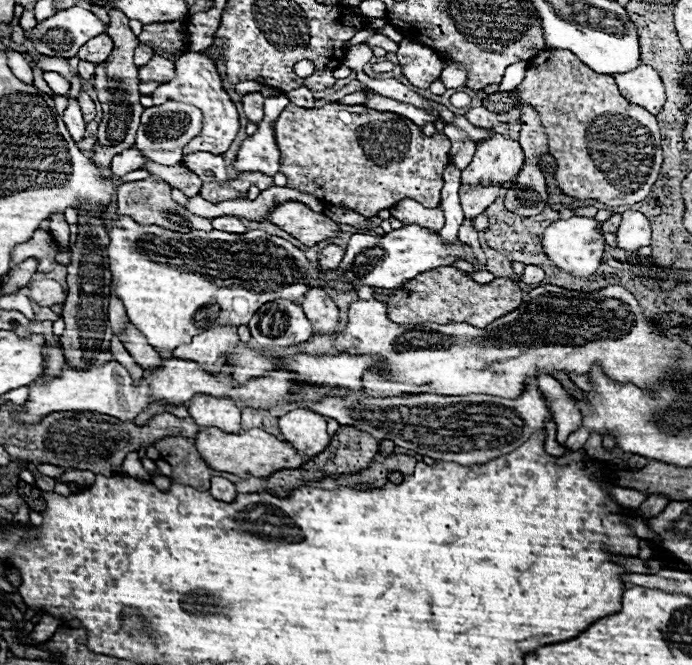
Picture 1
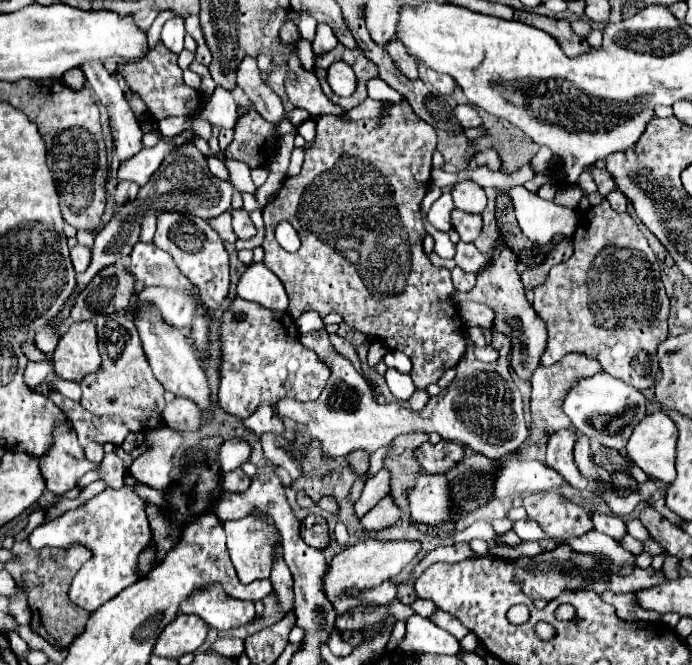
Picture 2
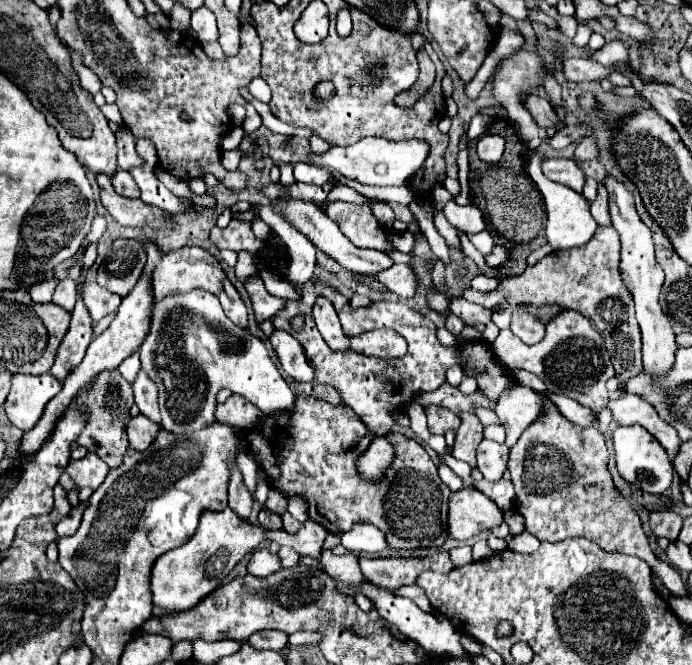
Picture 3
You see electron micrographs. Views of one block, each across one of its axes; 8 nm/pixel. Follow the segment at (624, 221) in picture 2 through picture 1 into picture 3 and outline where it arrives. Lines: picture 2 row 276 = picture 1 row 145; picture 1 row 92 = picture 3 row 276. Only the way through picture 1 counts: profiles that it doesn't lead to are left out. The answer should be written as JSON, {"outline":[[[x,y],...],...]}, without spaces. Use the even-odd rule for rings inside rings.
{"outline":[[[600,226],[596,228],[592,240],[584,244],[584,248],[568,248],[560,252],[550,252],[536,266],[526,268],[520,276],[498,282],[496,290],[482,294],[480,290],[466,288],[462,292],[462,298],[472,304],[480,304],[484,308],[492,308],[502,302],[508,302],[514,310],[510,330],[526,344],[538,344],[540,338],[544,336],[542,334],[544,326],[540,324],[538,316],[522,310],[524,306],[532,306],[540,310],[542,306],[558,304],[560,308],[578,310],[602,334],[618,378],[628,380],[640,374],[642,370],[642,354],[640,354],[642,336],[634,318],[632,294],[628,292],[628,288],[624,288],[624,282],[620,280],[618,264],[620,264],[620,240],[616,236],[616,230],[612,226],[608,228]]]}

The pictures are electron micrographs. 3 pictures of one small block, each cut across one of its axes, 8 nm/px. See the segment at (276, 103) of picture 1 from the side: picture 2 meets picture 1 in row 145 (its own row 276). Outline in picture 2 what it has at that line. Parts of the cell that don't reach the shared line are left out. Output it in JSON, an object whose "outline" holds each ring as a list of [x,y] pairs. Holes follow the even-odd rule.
{"outline":[[[260,262],[246,268],[238,282],[238,296],[242,300],[256,302],[268,310],[286,312],[288,308],[288,294],[280,280]]]}

